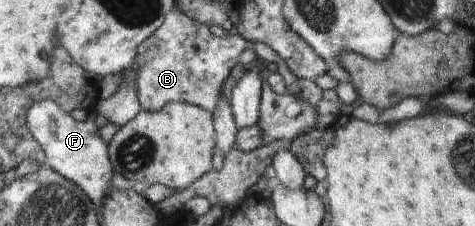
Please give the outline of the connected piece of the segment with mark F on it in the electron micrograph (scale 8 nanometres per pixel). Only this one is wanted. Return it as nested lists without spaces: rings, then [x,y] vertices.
[[[41,100],[31,105],[26,114],[26,125],[33,135],[33,138],[40,144],[42,151],[45,153],[46,167],[51,168],[74,182],[85,194],[91,199],[95,206],[100,206],[103,200],[107,198],[110,190],[113,188],[111,178],[114,174],[113,167],[108,155],[108,144],[99,136],[100,128],[97,128],[93,117],[86,118],[83,121],[77,121],[65,110],[59,108],[52,100]]]

